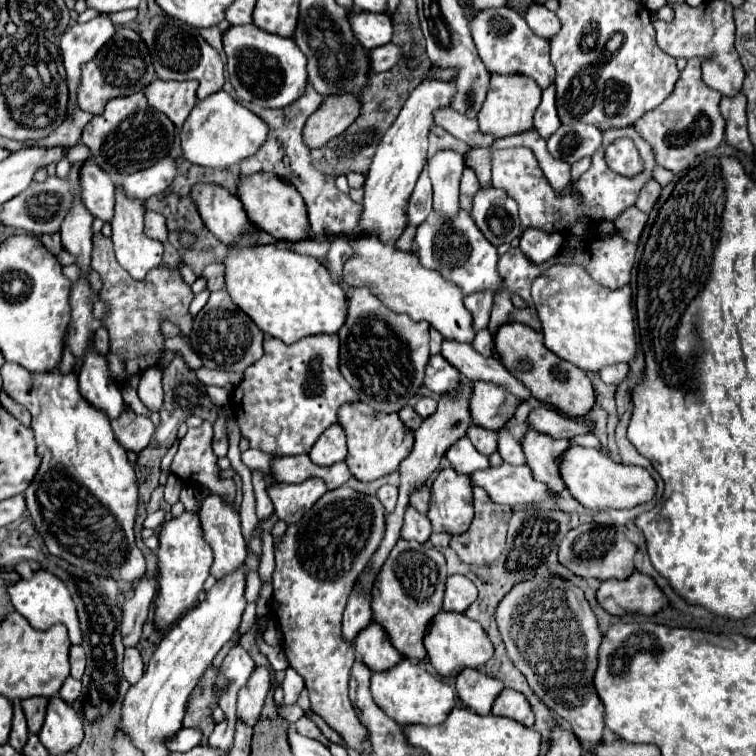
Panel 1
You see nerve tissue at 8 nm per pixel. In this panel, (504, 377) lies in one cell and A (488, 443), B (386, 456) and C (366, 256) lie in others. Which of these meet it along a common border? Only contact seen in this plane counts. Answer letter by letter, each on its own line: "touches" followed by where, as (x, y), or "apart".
A: apart
B: apart
C: touches (458, 340)

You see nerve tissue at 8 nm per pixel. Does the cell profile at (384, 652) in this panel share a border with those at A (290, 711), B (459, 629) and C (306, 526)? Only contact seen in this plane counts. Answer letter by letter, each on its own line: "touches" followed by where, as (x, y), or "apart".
A: apart
B: apart
C: touches (354, 650)

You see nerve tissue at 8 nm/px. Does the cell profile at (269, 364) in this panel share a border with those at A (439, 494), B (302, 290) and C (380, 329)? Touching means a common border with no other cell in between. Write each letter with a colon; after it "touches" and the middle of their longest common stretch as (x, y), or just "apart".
A: apart
B: touches (303, 337)
C: touches (341, 371)

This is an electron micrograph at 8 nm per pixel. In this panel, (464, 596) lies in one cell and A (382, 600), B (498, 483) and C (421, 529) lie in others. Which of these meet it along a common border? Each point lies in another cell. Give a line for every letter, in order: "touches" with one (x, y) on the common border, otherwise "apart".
A: touches (444, 592)
B: apart
C: apart

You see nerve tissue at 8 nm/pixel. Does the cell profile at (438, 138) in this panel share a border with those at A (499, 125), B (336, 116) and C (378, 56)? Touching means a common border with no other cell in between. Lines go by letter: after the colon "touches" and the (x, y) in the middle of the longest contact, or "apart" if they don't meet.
A: apart
B: apart
C: apart

